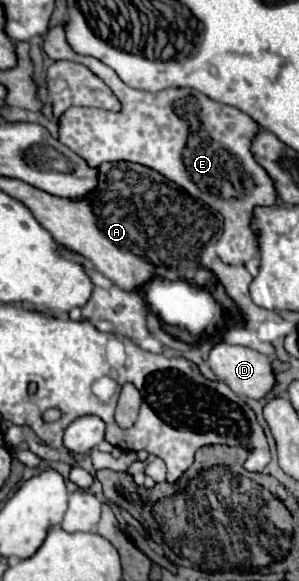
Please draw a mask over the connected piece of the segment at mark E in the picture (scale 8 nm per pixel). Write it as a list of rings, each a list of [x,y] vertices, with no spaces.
[[[63,26],[49,28],[43,50],[53,60],[71,60],[87,66],[121,102],[119,112],[79,106],[67,108],[57,120],[59,142],[79,154],[91,168],[101,162],[129,160],[157,170],[223,214],[225,226],[215,250],[225,264],[243,264],[251,256],[257,256],[257,238],[251,230],[253,208],[275,204],[277,192],[269,174],[251,154],[251,140],[259,126],[245,112],[215,102],[191,88],[167,88],[161,92],[135,90],[123,84],[109,66],[91,56],[75,54],[65,40]]]

